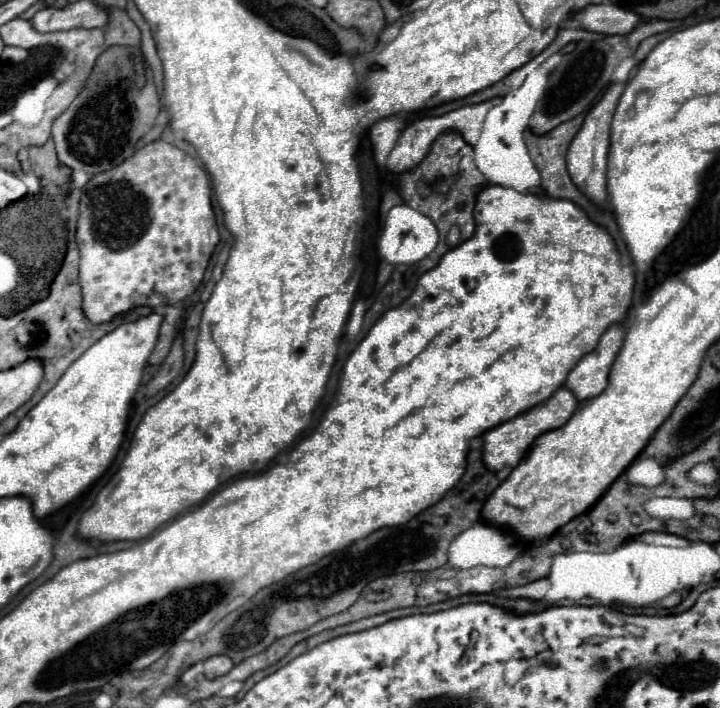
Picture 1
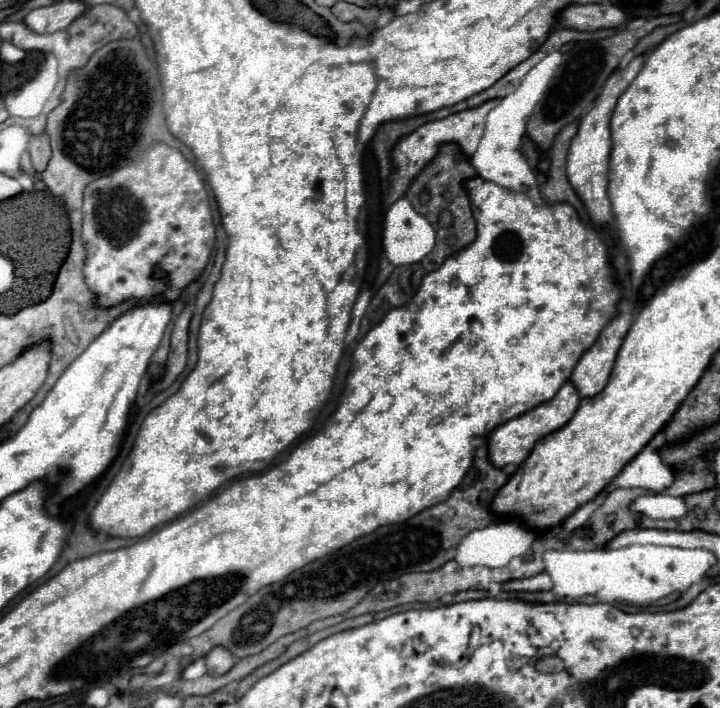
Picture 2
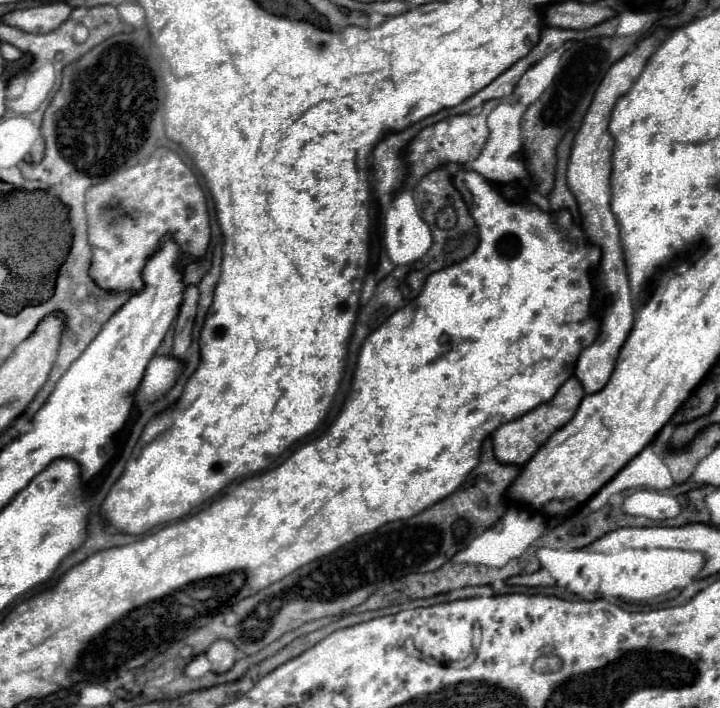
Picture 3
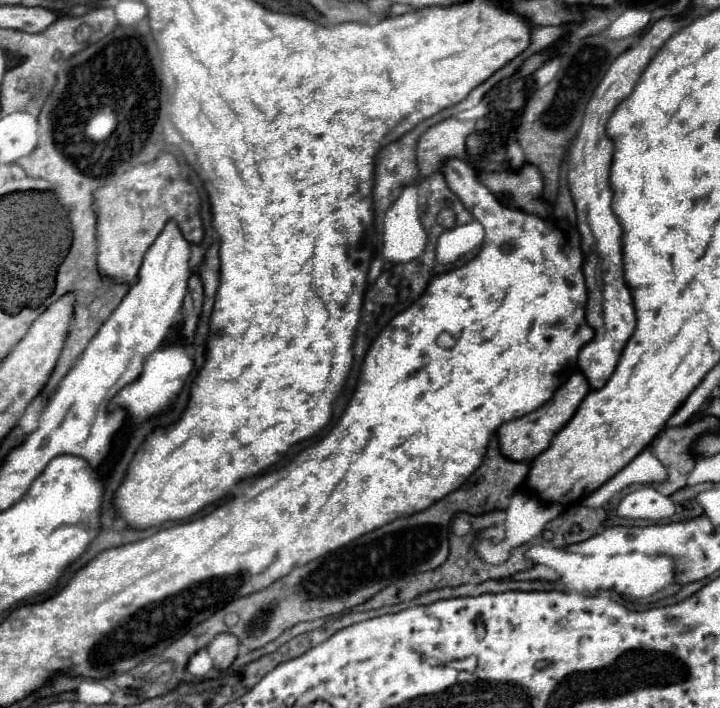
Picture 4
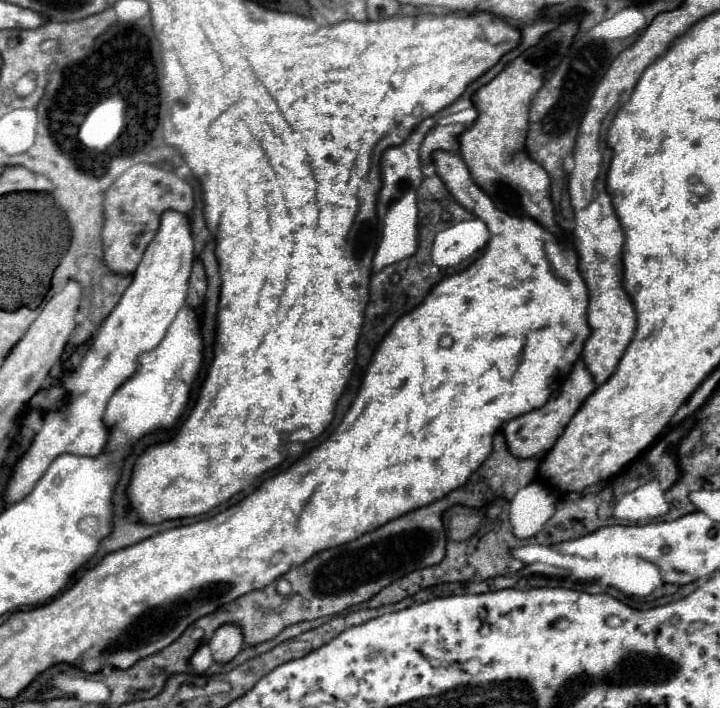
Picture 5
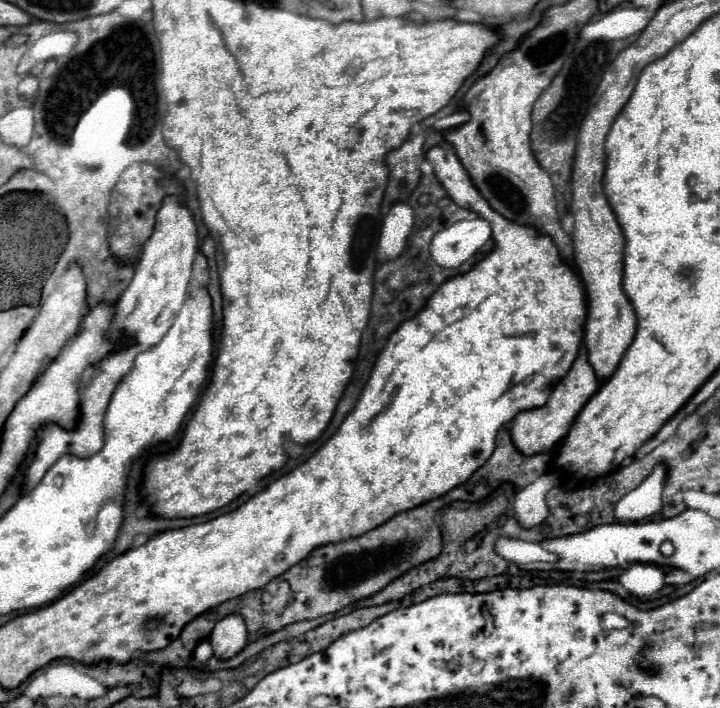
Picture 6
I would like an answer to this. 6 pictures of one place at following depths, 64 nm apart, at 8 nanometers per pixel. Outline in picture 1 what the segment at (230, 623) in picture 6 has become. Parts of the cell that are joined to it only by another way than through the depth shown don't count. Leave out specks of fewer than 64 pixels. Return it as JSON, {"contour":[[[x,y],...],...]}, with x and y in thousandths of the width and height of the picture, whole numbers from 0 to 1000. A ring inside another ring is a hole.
{"contour":[[[300,924],[300,927],[292,927],[289,932],[283,932],[283,955],[286,958],[303,958],[303,955],[311,955],[314,949],[319,949],[325,941],[325,935],[311,927],[311,924]]]}

